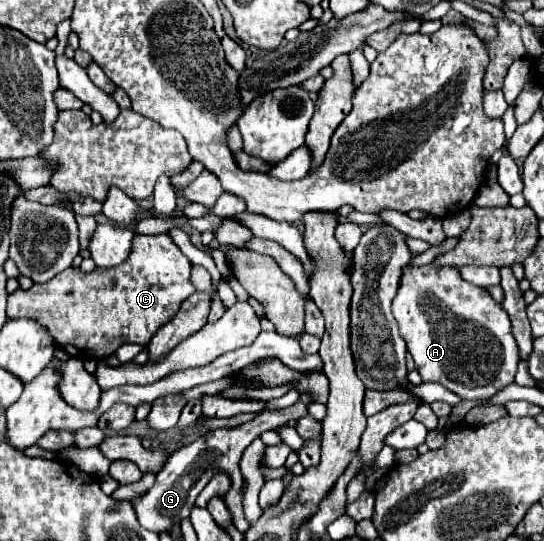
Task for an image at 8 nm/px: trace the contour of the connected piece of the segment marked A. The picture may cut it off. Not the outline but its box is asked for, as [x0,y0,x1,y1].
[391,267,519,399]

